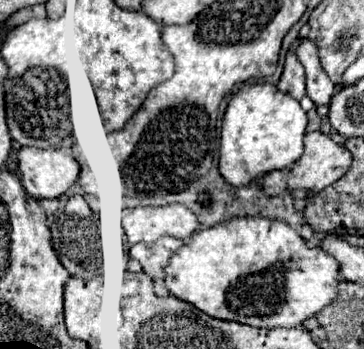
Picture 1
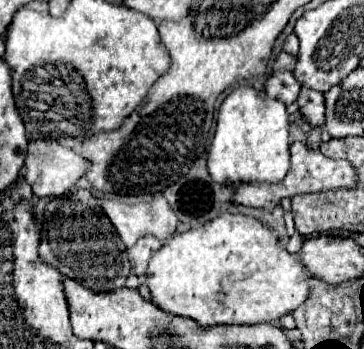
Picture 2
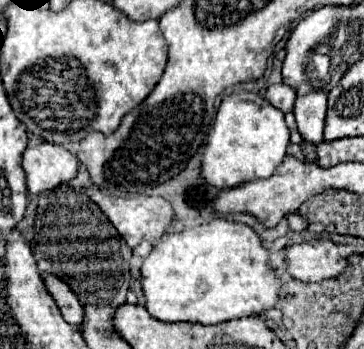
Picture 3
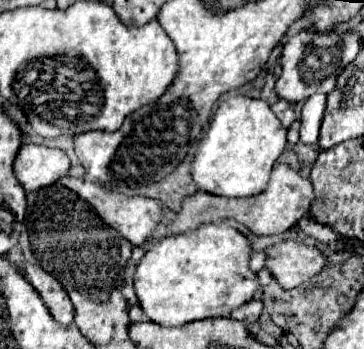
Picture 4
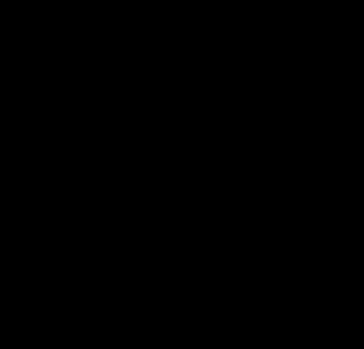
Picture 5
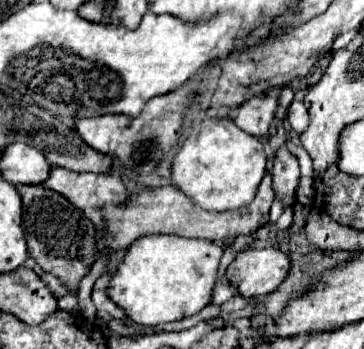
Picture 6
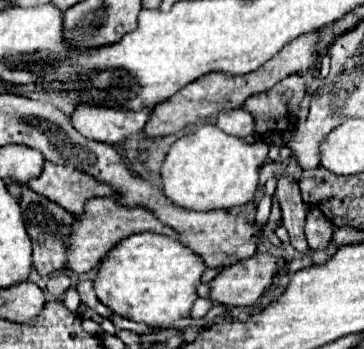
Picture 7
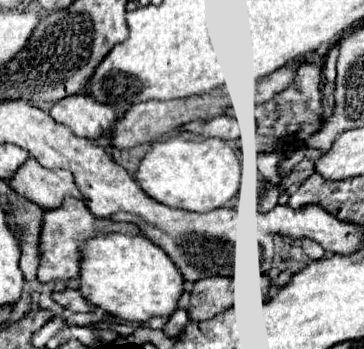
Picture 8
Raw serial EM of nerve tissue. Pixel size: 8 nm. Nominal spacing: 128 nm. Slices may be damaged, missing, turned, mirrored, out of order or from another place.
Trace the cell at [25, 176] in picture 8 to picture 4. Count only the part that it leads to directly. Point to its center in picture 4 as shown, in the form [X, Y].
[134, 217]

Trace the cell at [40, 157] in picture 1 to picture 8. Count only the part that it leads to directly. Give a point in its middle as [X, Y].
[2, 161]

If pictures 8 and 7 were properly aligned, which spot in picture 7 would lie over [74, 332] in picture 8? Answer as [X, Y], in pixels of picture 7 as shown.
[83, 331]

